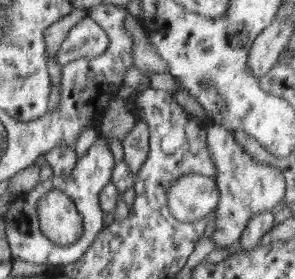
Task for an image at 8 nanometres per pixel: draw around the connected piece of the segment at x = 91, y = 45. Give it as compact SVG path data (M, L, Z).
M82 17L74 26L60 49L54 54L56 62L61 66L79 58L92 58L104 53L108 47L109 39L106 32L90 18Z

